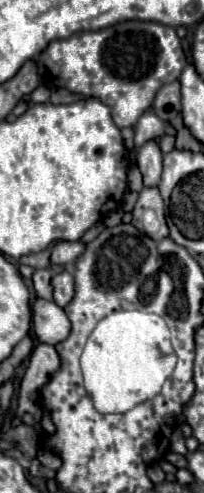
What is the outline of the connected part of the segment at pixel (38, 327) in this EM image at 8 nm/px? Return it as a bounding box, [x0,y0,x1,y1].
[33,299,71,345]

